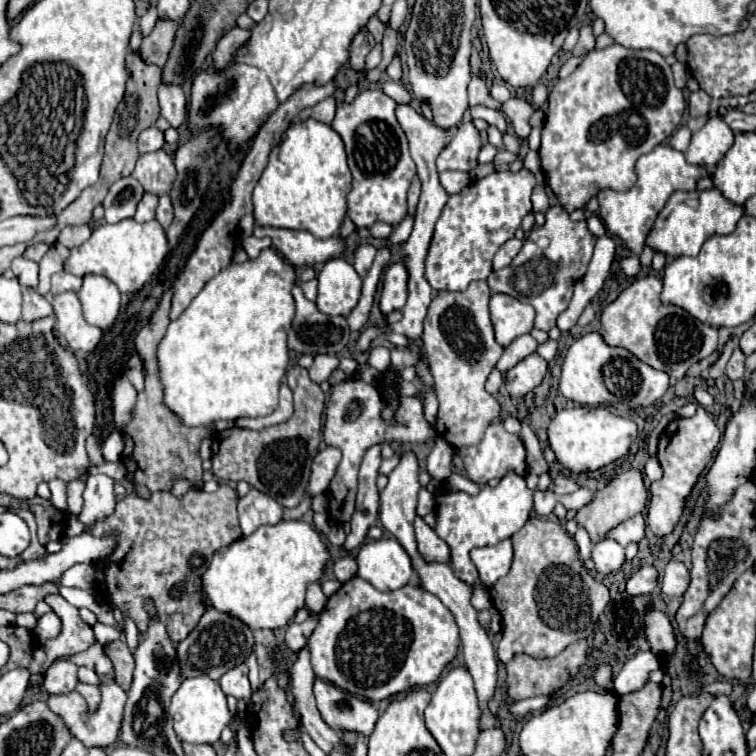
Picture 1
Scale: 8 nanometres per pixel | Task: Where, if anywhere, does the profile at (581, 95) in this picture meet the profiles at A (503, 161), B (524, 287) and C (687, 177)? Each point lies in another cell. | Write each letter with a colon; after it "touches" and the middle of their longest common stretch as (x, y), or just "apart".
A: apart
B: touches (563, 207)
C: touches (634, 172)

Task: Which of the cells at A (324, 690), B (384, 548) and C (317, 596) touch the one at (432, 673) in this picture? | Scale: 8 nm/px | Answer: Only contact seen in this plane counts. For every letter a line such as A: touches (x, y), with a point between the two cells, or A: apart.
A: touches (344, 689)
B: touches (378, 588)
C: touches (324, 605)

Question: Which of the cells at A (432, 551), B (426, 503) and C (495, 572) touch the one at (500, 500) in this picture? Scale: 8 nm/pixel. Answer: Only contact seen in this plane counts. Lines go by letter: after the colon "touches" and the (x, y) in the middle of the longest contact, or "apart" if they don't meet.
A: touches (444, 542)
B: touches (434, 502)
C: touches (480, 547)

